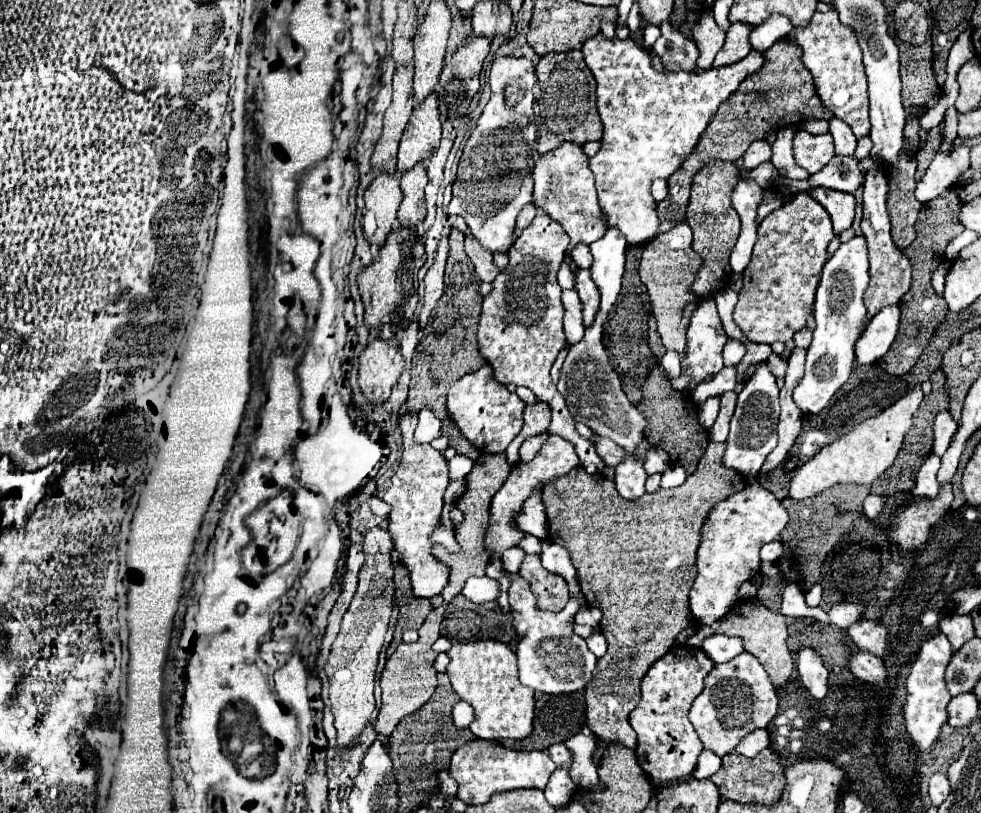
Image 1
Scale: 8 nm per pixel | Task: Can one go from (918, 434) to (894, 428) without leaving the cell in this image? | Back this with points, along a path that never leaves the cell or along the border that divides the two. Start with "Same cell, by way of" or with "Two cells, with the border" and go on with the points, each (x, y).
Two cells, with the border (871, 485), (897, 459), (905, 433), (909, 430), (909, 427), (912, 427), (914, 414), (920, 407), (925, 395)

